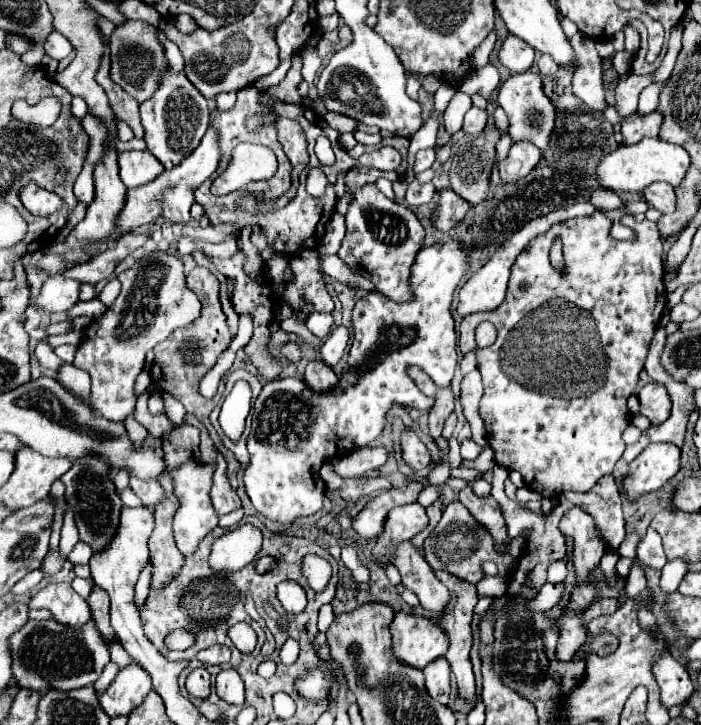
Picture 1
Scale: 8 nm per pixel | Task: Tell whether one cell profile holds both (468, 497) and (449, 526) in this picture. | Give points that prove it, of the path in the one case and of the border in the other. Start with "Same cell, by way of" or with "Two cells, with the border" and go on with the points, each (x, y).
Two cells, with the border (460, 500), (468, 508), (472, 517), (476, 518), (477, 524), (484, 525), (489, 531), (489, 536), (493, 537), (497, 546)

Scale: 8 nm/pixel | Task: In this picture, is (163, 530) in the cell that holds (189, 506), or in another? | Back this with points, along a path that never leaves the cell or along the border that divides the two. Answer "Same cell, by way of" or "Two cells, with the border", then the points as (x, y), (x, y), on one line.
Two cells, with the border (167, 472), (172, 478), (173, 492), (179, 501), (178, 510), (174, 513), (173, 518), (173, 536), (177, 548), (185, 556)

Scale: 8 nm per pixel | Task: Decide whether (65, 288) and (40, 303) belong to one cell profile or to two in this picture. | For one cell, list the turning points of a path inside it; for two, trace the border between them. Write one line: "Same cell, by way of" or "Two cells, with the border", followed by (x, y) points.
Same cell, by way of (52, 295)

